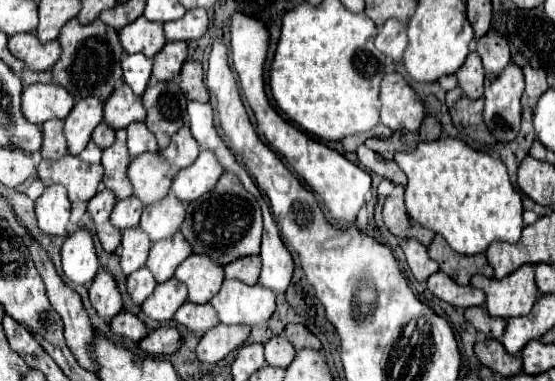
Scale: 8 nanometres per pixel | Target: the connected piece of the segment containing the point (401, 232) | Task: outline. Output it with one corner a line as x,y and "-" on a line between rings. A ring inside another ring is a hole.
396,185
384,203
384,223
400,239
418,237
420,243
424,243
424,245
430,245
434,239
434,231
424,229
418,223
412,225
412,221
406,213
406,207
404,207
404,187
402,185

